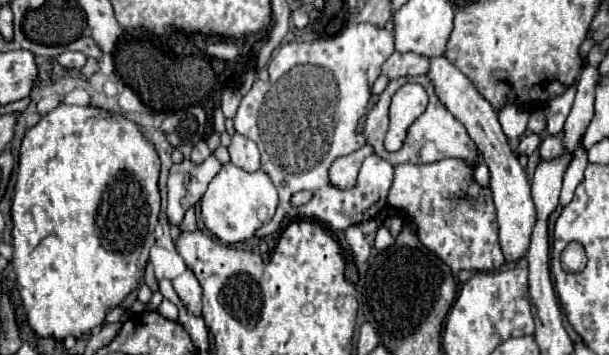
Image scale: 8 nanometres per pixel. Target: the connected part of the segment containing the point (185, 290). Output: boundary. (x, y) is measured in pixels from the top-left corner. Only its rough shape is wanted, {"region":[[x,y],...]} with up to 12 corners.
{"region":[[193,271],[173,279],[185,309],[201,315],[201,287]]}

